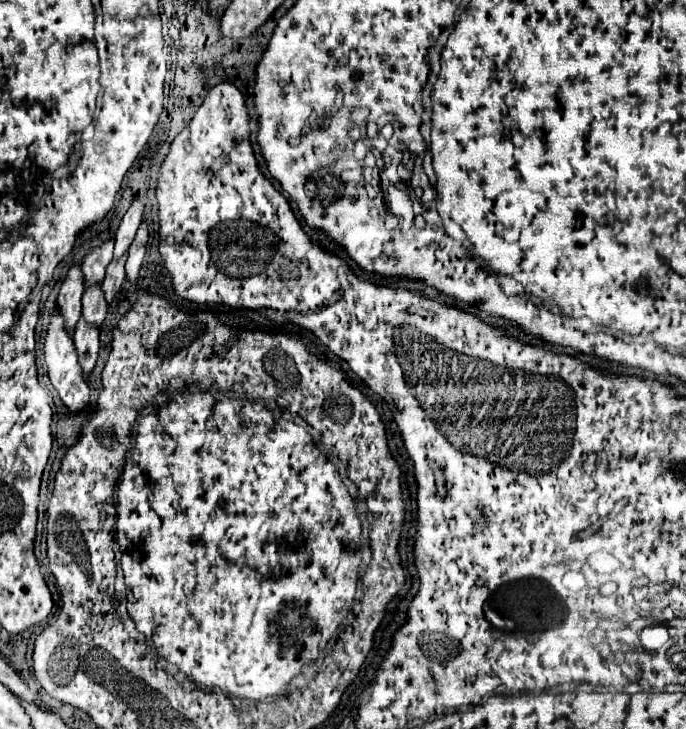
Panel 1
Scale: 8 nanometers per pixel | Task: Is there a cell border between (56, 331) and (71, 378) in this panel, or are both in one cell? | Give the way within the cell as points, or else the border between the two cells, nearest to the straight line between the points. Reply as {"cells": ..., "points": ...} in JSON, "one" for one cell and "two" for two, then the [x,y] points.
{"cells":"one","points":[[53,349],[66,366],[73,369]]}

